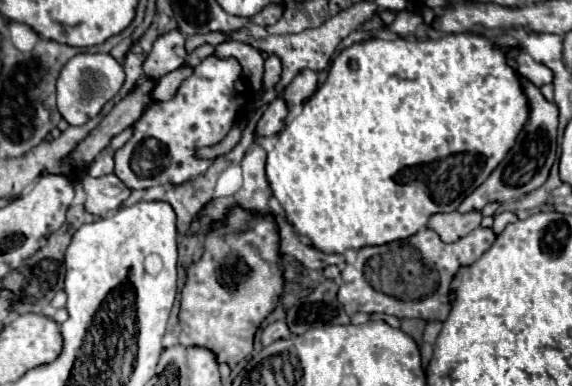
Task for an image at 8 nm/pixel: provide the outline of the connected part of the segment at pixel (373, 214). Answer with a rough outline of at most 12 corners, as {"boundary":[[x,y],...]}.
{"boundary":[[475,34],[345,48],[265,171],[321,252],[453,212],[529,106]]}

